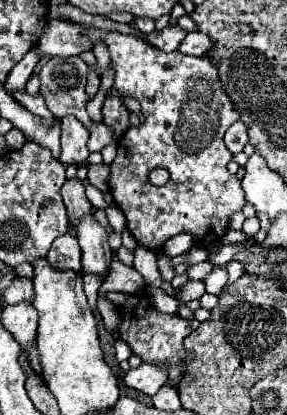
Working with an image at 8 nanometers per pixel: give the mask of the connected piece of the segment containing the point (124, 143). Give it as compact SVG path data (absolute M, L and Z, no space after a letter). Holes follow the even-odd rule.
M77 25L77 27L81 27L81 31L89 37L91 43L93 43L93 41L105 41L105 43L107 43L107 49L109 49L109 53L111 53L111 67L113 67L113 73L115 73L115 85L113 85L113 87L115 87L119 93L123 93L123 95L131 95L131 97L139 99L141 109L143 109L145 121L143 121L139 127L129 127L127 133L119 139L119 143L117 143L117 155L113 163L111 163L111 175L109 175L109 187L111 187L109 191L111 191L117 207L125 213L125 217L127 217L127 229L129 229L131 235L135 237L137 245L141 245L141 247L145 247L145 249L151 249L151 251L159 257L165 241L169 241L171 237L181 235L181 233L187 233L187 235L195 237L195 243L201 245L201 247L209 247L209 245L219 243L221 237L225 235L227 227L229 227L231 215L233 215L235 211L241 211L241 209L245 207L245 197L243 197L243 189L241 189L241 179L239 179L235 173L229 173L229 169L227 169L227 163L231 161L233 155L231 155L231 151L229 151L229 149L225 147L225 143L223 143L225 131L227 131L235 121L239 121L239 113L233 111L229 97L225 95L225 91L219 89L219 79L217 79L217 69L215 69L215 65L209 61L209 57L189 57L189 55L181 55L179 51L165 53L165 51L161 51L161 49L157 49L157 47L147 45L145 41L139 41L139 39L131 37L131 35L123 35L123 33L119 33L119 31L105 31L105 29L83 27L83 25ZM155 167L163 167L163 169L167 169L167 171L171 173L171 179L169 179L167 185L155 187L155 185L149 183L149 171L155 169Z

